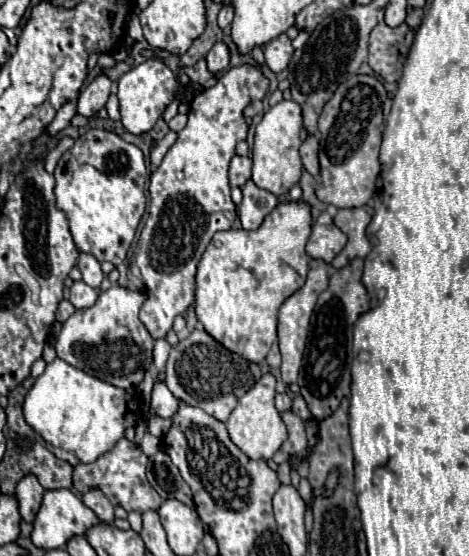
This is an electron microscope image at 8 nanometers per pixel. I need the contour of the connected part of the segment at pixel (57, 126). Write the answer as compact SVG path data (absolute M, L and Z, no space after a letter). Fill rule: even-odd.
M77 100L69 101L57 112L54 120L47 128L50 137L57 135L69 125L76 114L76 103Z

